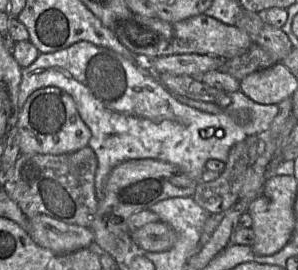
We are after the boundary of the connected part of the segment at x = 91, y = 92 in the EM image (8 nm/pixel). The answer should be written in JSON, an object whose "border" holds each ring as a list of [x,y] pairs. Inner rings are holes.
{"border":[[[88,41],[56,52],[39,53],[31,65],[22,68],[19,114],[28,97],[45,87],[57,87],[68,93],[91,131],[88,145],[98,160],[94,186],[97,201],[102,199],[104,185],[113,168],[128,160],[164,161],[179,167],[196,182],[202,182],[208,160],[226,163],[234,144],[268,130],[279,111],[278,105],[256,103],[241,90],[229,93],[232,102],[219,114],[191,108],[180,103],[153,74],[114,51]],[[239,109],[249,110],[251,119],[247,124],[237,124],[232,118],[231,113]]]}

